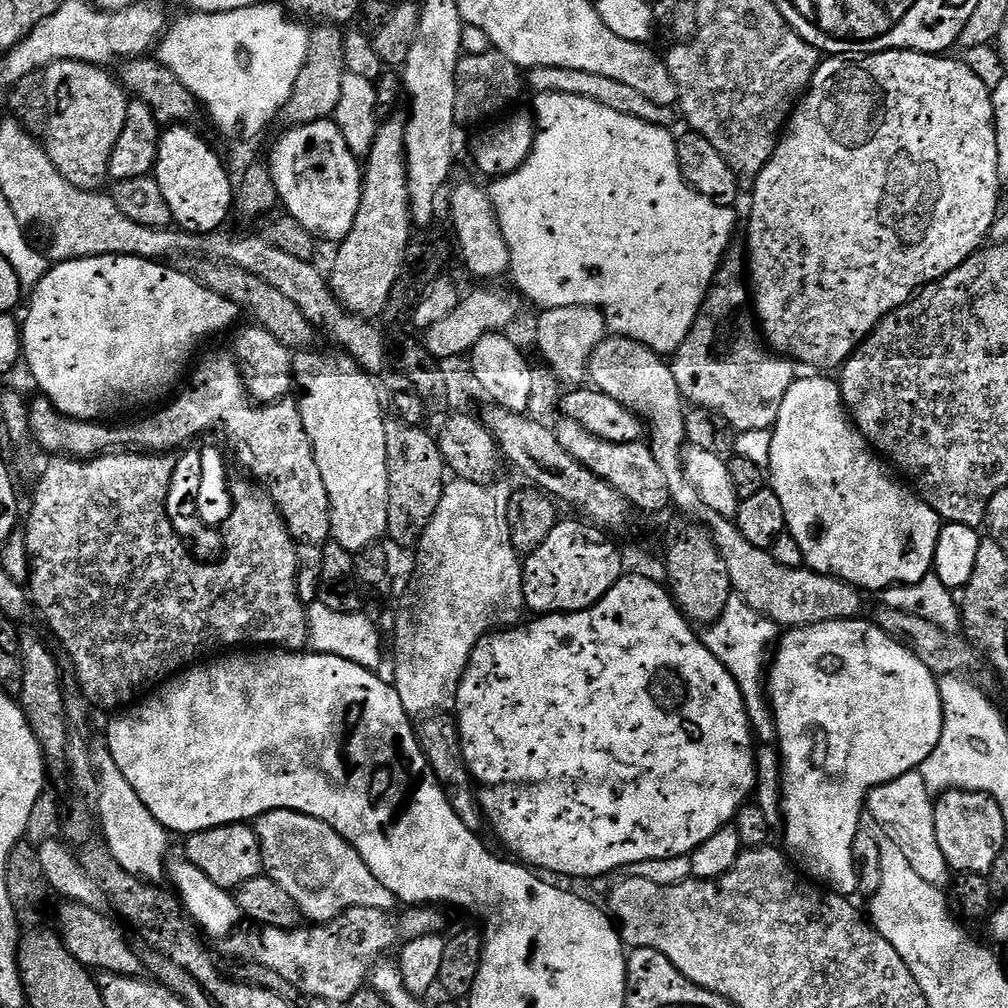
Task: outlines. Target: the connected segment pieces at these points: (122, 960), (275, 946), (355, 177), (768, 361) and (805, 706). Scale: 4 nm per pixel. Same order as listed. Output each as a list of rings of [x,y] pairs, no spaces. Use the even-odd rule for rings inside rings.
[[[64,902],[61,905],[60,913],[56,916],[57,922],[60,923],[58,935],[63,940],[66,950],[70,950],[70,954],[74,954],[74,958],[78,958],[78,962],[82,962],[85,968],[101,968],[99,971],[104,974],[134,977],[139,977],[145,971],[146,964],[142,956],[140,960],[139,954],[132,949],[131,942],[124,937],[125,929],[115,928],[104,917],[105,913],[101,909],[71,902]]]
[[[408,906],[401,910],[374,910],[373,908],[351,908],[340,916],[334,917],[327,924],[301,926],[291,932],[281,928],[249,927],[249,932],[237,930],[219,941],[220,948],[232,959],[232,962],[261,963],[262,966],[276,970],[286,978],[291,986],[300,987],[308,996],[316,1000],[329,1000],[332,1004],[347,1005],[354,994],[358,994],[369,983],[373,972],[377,971],[380,959],[387,952],[395,953],[404,945],[414,942],[414,938],[434,936],[441,931],[444,920],[440,917],[441,909],[436,906]]]
[[[331,119],[310,122],[306,126],[290,128],[279,133],[276,145],[272,148],[270,167],[274,186],[280,195],[279,203],[285,204],[287,215],[294,217],[313,237],[325,236],[328,240],[339,242],[350,234],[354,226],[354,218],[360,205],[360,189],[362,187],[362,164],[358,157],[346,146],[346,138],[342,138],[340,127]]]
[[[736,242],[729,247],[728,255],[718,266],[710,290],[698,310],[694,326],[690,334],[686,334],[686,342],[682,342],[670,360],[674,382],[678,382],[678,390],[684,395],[685,401],[697,408],[714,410],[714,414],[726,418],[726,422],[730,422],[737,433],[771,429],[778,418],[778,410],[782,410],[782,398],[786,398],[786,390],[790,390],[792,383],[798,379],[797,365],[787,356],[773,354],[762,343],[762,333],[750,307],[745,252],[743,243]]]
[[[864,619],[808,624],[804,628],[785,631],[775,645],[774,655],[771,657],[770,667],[766,672],[766,695],[772,709],[772,719],[776,721],[776,738],[782,765],[782,831],[784,830],[784,840],[788,843],[787,851],[791,859],[805,873],[808,871],[813,876],[811,879],[817,885],[831,890],[835,895],[849,898],[855,897],[858,892],[858,877],[854,872],[851,846],[854,844],[855,836],[862,829],[860,815],[862,817],[865,815],[868,793],[873,788],[882,786],[902,774],[917,771],[920,764],[926,762],[926,758],[930,758],[930,754],[938,746],[942,738],[942,722],[944,721],[938,677],[926,665],[918,662],[918,658],[914,658],[914,654],[910,654],[906,646],[898,646],[898,642],[894,642],[894,638],[886,635],[875,622],[871,619]]]

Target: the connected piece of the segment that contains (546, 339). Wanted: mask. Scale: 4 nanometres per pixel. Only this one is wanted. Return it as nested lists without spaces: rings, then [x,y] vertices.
[[[558,306],[546,308],[536,320],[536,344],[548,368],[564,384],[580,386],[588,380],[588,360],[600,341],[609,335],[608,323],[596,308],[590,306]]]

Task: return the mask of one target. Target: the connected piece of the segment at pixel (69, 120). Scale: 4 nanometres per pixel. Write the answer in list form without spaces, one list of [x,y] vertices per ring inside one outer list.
[[[77,60],[54,62],[42,72],[43,85],[48,91],[48,126],[42,143],[48,149],[48,157],[50,162],[54,162],[58,174],[62,174],[70,186],[78,186],[78,190],[87,192],[101,191],[105,187],[103,184],[109,183],[110,154],[114,154],[114,146],[118,146],[118,138],[122,135],[122,126],[126,126],[130,97],[121,88],[119,79],[108,72],[111,71],[107,67]]]

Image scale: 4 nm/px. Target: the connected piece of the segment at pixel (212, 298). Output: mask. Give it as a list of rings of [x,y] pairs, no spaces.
[[[91,256],[81,260],[61,260],[49,267],[37,288],[31,289],[32,301],[28,304],[28,317],[23,317],[22,320],[23,363],[26,368],[28,364],[37,386],[40,387],[39,391],[47,396],[51,404],[55,404],[60,415],[68,416],[72,420],[100,422],[105,419],[103,416],[108,416],[111,412],[124,412],[127,408],[144,408],[147,404],[157,403],[156,405],[159,405],[165,399],[165,397],[163,398],[164,392],[170,391],[180,379],[182,379],[181,381],[185,379],[186,373],[193,363],[192,355],[199,350],[200,343],[235,326],[236,319],[242,316],[239,306],[214,294],[214,290],[202,286],[187,271],[179,272],[178,269],[167,268],[166,265],[167,263],[164,262],[144,260],[141,256]]]

